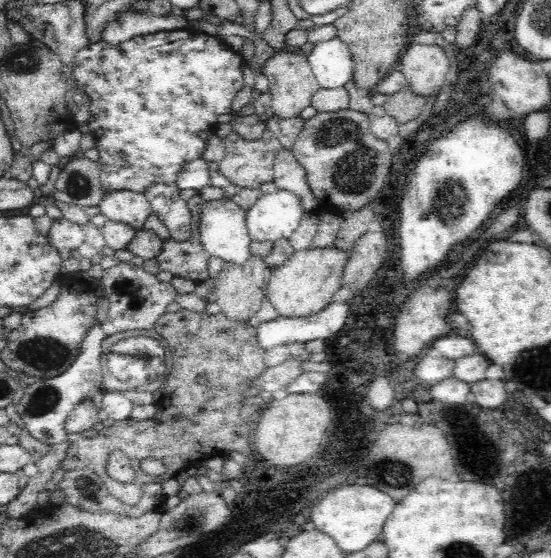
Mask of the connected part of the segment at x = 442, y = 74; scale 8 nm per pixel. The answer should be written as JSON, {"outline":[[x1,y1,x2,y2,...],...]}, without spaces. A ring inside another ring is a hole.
{"outline":[[410,42,401,54,397,67,405,75,406,88,426,98,434,95,446,81,450,59,436,44]]}

